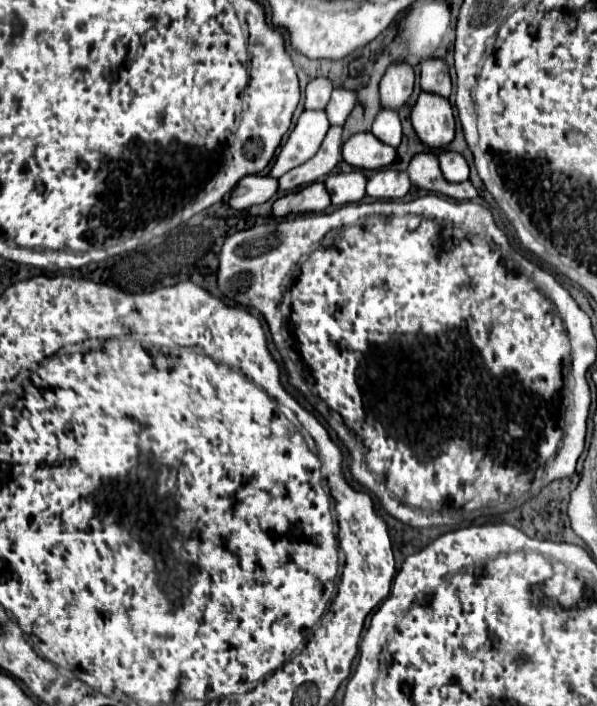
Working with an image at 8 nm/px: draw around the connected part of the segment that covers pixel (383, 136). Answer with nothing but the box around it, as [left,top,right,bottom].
[371,111,401,147]

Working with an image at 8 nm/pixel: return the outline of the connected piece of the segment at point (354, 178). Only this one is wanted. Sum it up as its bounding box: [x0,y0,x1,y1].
[325,171,367,207]

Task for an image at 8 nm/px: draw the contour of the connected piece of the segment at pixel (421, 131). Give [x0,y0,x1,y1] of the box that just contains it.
[411,93,455,149]

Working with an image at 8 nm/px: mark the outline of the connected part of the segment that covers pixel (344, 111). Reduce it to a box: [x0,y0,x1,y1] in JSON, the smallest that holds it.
[325,89,357,125]

